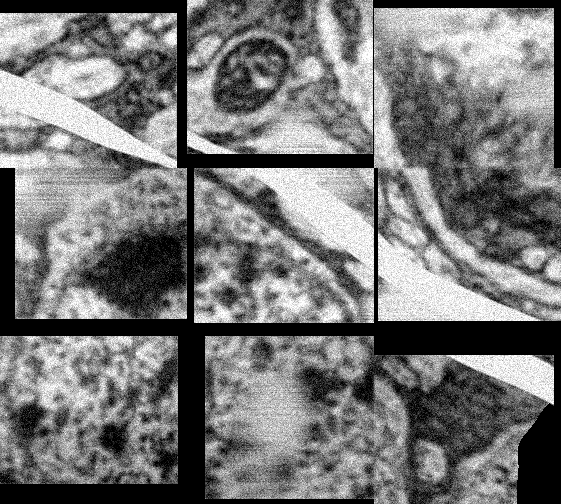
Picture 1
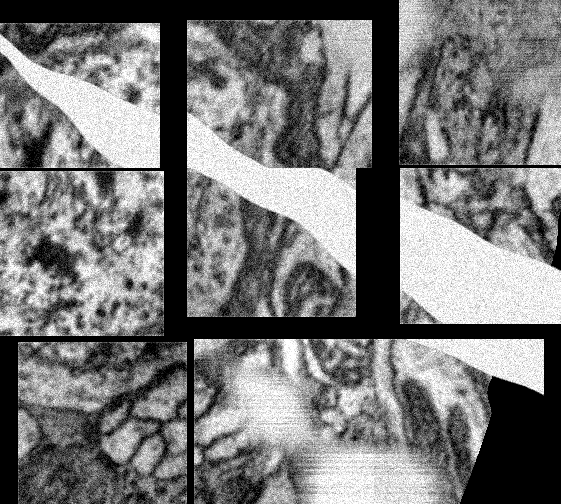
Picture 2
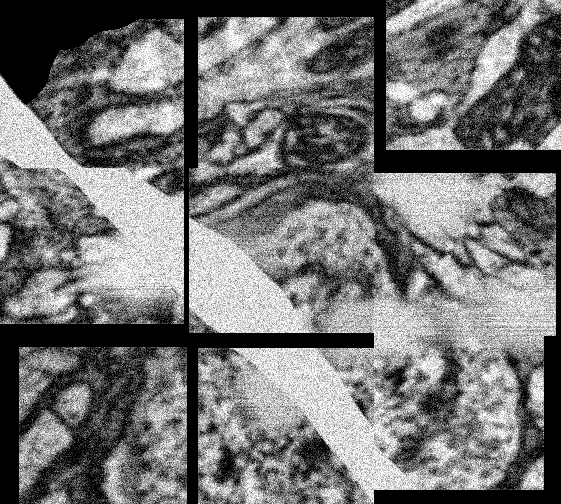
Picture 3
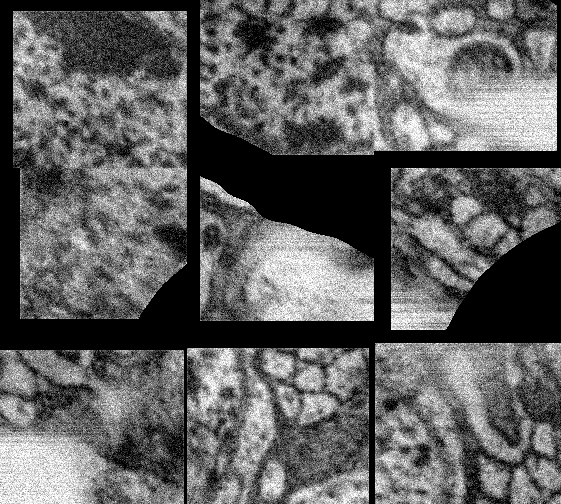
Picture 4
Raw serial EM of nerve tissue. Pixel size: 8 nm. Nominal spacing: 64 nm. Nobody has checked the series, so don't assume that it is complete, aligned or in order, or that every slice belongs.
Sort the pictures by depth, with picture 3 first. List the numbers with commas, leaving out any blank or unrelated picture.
3, 2, 1, 4

